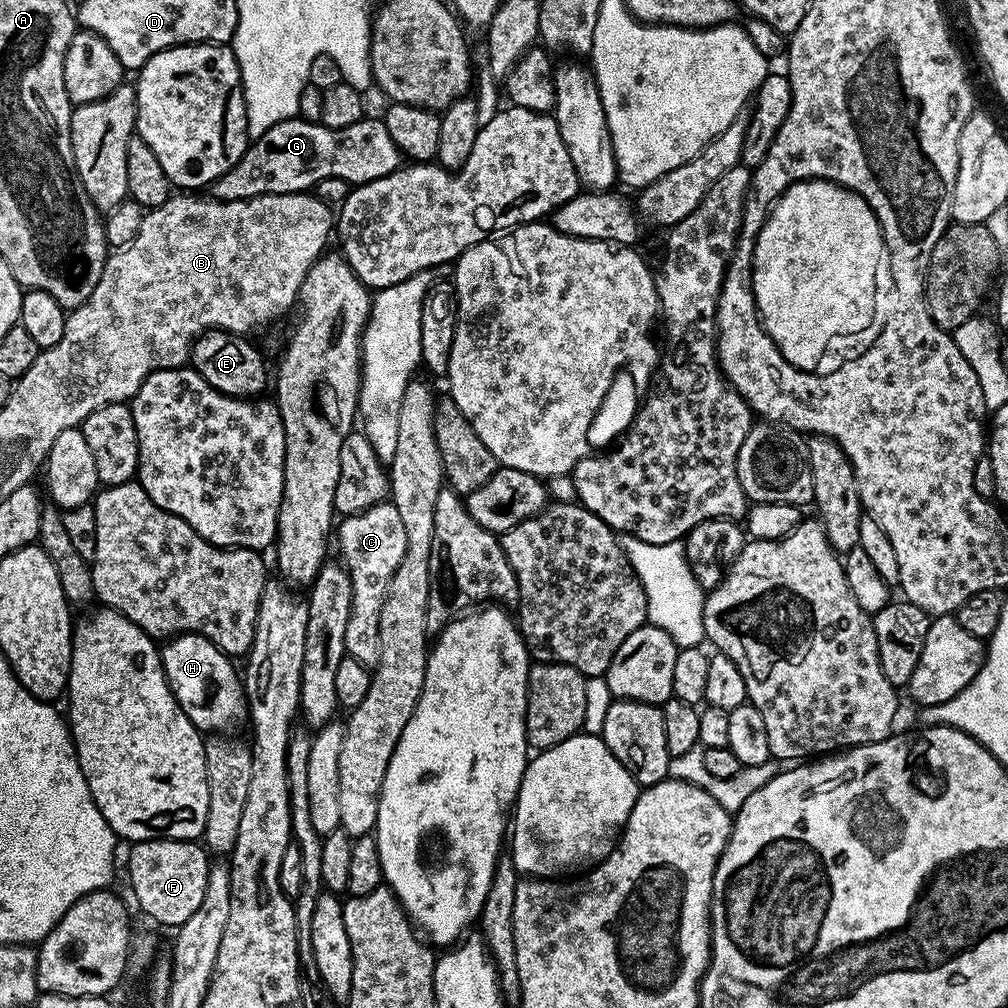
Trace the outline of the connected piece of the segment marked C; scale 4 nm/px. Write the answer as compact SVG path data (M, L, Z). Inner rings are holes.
M385 502L370 506L353 516L343 517L338 524L338 536L339 532L339 559L348 569L352 583L350 622L346 622L347 657L356 659L372 670L380 661L378 626L384 599L402 558L406 558L406 526L402 526L402 517L395 506Z

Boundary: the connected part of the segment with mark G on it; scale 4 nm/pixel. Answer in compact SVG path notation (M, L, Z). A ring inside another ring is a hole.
M293 118L278 122L266 134L255 137L236 165L210 185L210 192L218 200L249 200L255 196L308 192L322 178L331 176L340 176L355 186L382 178L401 164L402 153L394 146L383 119L365 118L354 122L354 126L327 128L319 122Z

